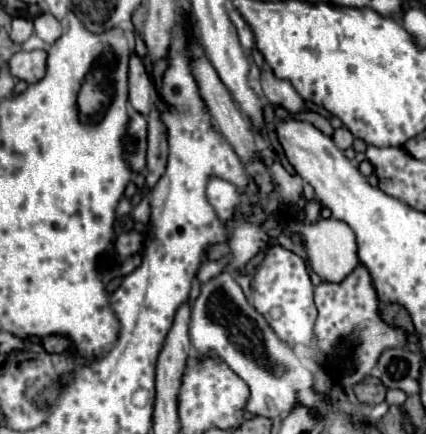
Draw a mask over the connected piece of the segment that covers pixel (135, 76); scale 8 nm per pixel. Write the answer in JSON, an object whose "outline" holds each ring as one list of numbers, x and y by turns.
{"outline":[[131,52,131,58,129,58,129,100,137,112,147,116,151,110,151,96,153,96,153,86,151,86,149,74,145,70,143,58,139,54]]}

